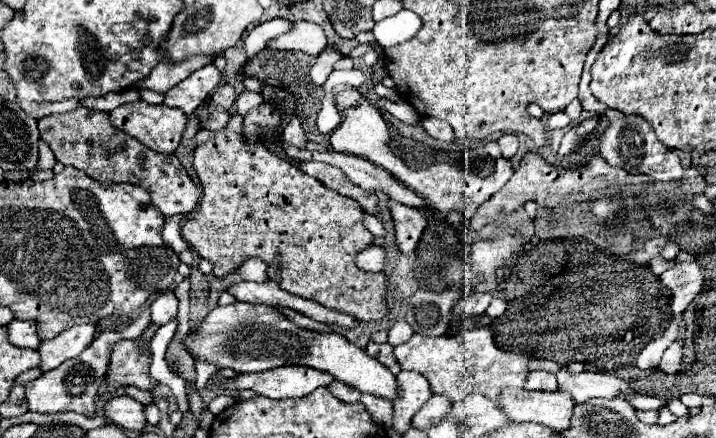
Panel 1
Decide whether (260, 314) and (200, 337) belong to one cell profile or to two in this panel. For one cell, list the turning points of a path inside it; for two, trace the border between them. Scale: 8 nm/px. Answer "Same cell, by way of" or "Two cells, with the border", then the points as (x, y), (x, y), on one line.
Same cell, by way of (215, 328)

